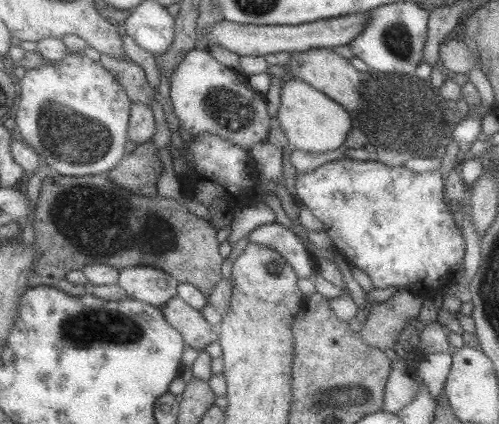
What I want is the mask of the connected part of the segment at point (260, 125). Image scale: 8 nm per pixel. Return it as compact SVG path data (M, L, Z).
M197 47L188 51L171 74L171 104L181 128L192 136L212 133L246 150L266 139L271 129L267 100L252 90L240 71L216 61L208 49Z

